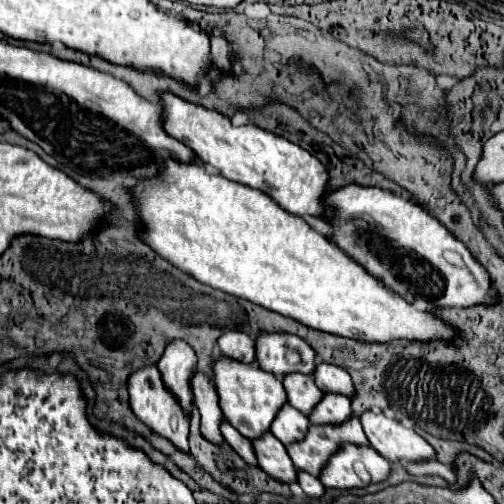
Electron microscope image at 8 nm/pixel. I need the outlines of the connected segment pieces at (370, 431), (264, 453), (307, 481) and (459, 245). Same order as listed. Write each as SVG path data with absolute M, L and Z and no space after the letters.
M365 412L361 416L363 430L371 446L389 462L419 462L435 458L435 448L425 442L415 430L375 412Z
M267 432L263 440L251 440L251 444L255 446L259 466L263 472L267 472L267 476L285 484L297 482L297 468L291 462L287 448L279 440L275 440L273 434Z
M299 472L299 486L305 490L309 498L323 498L325 494L325 486L321 484L321 480L307 472Z
M341 188L331 192L325 198L327 206L333 210L333 220L329 220L335 228L333 242L343 248L355 262L363 264L367 272L373 276L379 276L391 290L405 296L411 304L437 304L439 308L469 308L469 306L493 306L499 302L499 294L487 276L487 270L483 264L479 264L477 258L469 252L469 248L453 236L451 230L447 230L433 214L429 214L423 206L397 196L389 190L381 188Z

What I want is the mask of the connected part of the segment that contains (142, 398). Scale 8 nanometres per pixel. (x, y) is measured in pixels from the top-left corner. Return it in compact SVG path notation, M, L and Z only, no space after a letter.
M141 368L139 372L135 372L129 378L129 394L131 394L131 410L133 414L155 434L163 436L165 440L169 440L175 448L179 448L181 452L189 454L189 418L185 418L179 412L179 404L175 404L175 398L171 396L171 392L167 392L167 388L163 388L161 376L157 368Z

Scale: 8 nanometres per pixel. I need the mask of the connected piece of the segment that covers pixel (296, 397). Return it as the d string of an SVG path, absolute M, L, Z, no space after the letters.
M285 376L283 384L287 388L287 398L293 408L303 412L305 416L311 414L311 410L323 400L323 392L315 386L313 376Z

